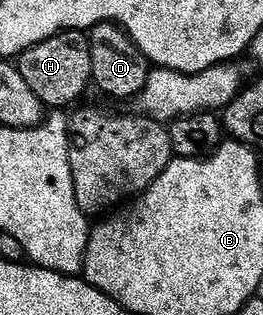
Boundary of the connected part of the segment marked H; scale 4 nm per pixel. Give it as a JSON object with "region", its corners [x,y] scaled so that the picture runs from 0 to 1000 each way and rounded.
{"region":[[[304,102],[209,108],[160,127],[160,140],[129,140],[95,171],[76,175],[68,206],[99,267],[114,267],[129,298],[183,343],[285,340],[285,324],[331,292],[335,273],[342,286],[354,270],[342,140],[335,121]]]}

